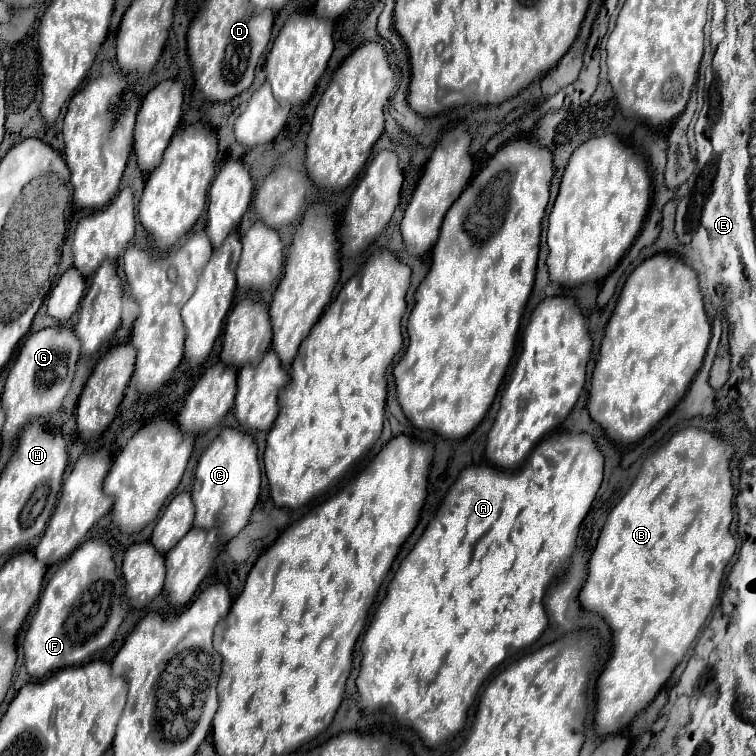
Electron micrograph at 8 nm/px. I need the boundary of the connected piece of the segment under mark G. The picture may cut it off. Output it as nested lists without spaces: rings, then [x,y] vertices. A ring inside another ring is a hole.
[[[55,326],[29,334],[9,370],[5,390],[1,396],[1,406],[5,410],[5,424],[3,424],[5,442],[15,442],[21,428],[29,424],[33,418],[53,414],[59,410],[71,386],[77,360],[79,360],[79,340],[71,328]]]

